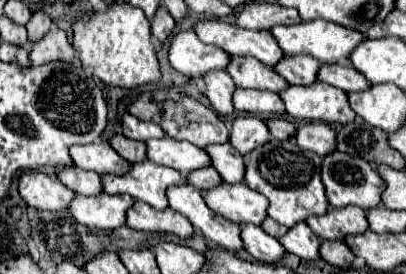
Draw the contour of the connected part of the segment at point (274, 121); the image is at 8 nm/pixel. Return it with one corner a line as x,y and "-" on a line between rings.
268,118
266,120
266,126
270,130
270,134
278,140
288,140
290,136
294,136
296,132
296,126
284,118

